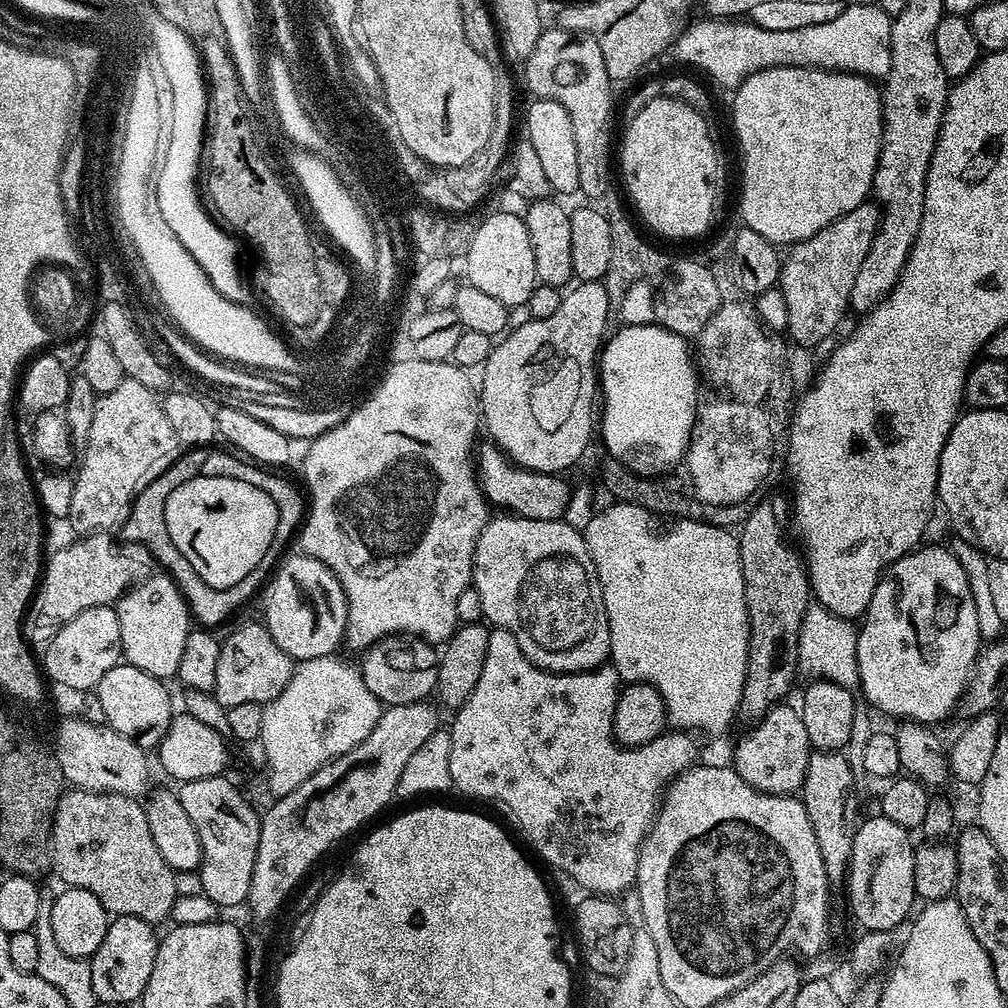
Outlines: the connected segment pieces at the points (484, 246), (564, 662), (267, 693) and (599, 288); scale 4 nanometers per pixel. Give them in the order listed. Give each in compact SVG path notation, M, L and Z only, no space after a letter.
M496 212L479 221L466 249L467 256L467 283L478 286L478 290L498 298L498 302L507 304L509 308L527 304L538 281L534 270L534 246L530 246L530 234L524 225L523 215Z
M515 514L496 515L482 530L472 559L471 587L482 598L483 619L514 634L522 654L547 672L591 672L601 667L610 656L610 626L583 531L564 518L531 520Z
M263 623L244 624L228 637L223 637L218 654L218 674L214 678L214 695L224 708L239 706L241 702L269 704L290 682L294 661L274 642Z
M580 282L575 286L573 292L565 291L561 295L558 310L554 310L550 318L530 319L525 325L509 331L493 347L490 358L482 365L484 377L478 380L482 424L492 435L489 436L491 443L513 465L529 468L532 472L567 473L567 468L578 463L580 455L587 450L592 432L594 436L598 353L605 339L604 327L608 324L608 292L600 282Z

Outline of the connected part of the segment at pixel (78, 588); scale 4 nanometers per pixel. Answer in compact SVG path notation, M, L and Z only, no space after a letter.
M101 530L81 535L76 538L80 540L58 549L49 560L47 557L38 587L24 612L22 627L29 645L47 646L54 634L70 622L70 618L78 618L82 610L90 610L94 606L115 605L128 591L133 583L132 575L136 572L136 564L132 561L133 549L123 548L110 533Z

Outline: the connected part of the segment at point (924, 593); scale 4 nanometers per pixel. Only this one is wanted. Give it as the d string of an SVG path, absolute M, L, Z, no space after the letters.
M917 547L908 555L903 556L901 560L895 560L884 575L880 577L878 586L874 590L874 598L870 598L870 606L862 617L864 625L861 623L856 633L858 638L858 674L860 675L858 688L859 691L864 691L865 698L878 711L885 712L888 716L900 716L896 718L904 722L936 726L939 720L944 720L951 712L955 713L957 711L960 697L964 695L964 690L968 686L968 678L972 675L973 668L976 667L976 658L980 655L982 647L982 637L978 614L974 611L970 582L966 578L965 561L963 559L959 560L948 548L924 547Z

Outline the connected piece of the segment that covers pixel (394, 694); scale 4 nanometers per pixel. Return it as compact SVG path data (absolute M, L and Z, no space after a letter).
M403 634L388 636L365 649L361 659L363 681L385 707L409 705L429 699L436 689L438 654L435 647L421 637Z

